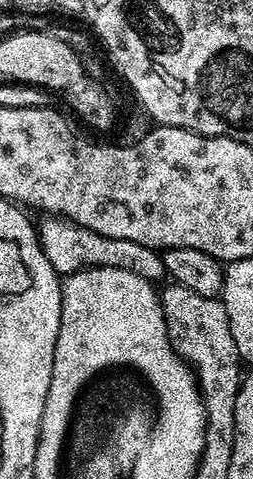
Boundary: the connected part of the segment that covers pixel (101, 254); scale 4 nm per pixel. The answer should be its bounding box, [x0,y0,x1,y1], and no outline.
[38,215,166,283]

